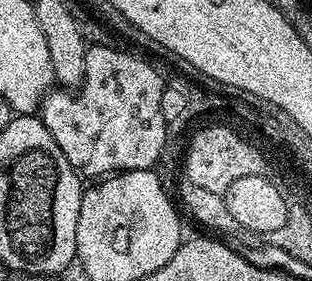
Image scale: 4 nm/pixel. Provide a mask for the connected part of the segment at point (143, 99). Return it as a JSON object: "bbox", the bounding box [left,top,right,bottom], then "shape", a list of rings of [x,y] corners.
{"bbox":[39,45,167,177],"shape":[[[117,45],[112,46],[90,46],[87,50],[87,69],[85,70],[85,79],[81,83],[77,95],[72,99],[72,94],[65,93],[61,103],[65,107],[57,107],[56,90],[50,89],[46,91],[45,96],[41,99],[39,108],[39,118],[43,126],[47,129],[47,133],[51,133],[51,137],[55,137],[55,145],[59,145],[59,149],[63,149],[63,157],[67,157],[67,161],[73,168],[77,170],[78,176],[97,175],[93,177],[108,177],[119,171],[147,171],[156,168],[157,162],[161,159],[161,154],[165,151],[165,131],[167,125],[163,121],[163,93],[167,88],[167,83],[161,80],[161,75],[148,63],[145,59],[140,59],[137,55],[132,55],[129,51],[120,51]]]}

